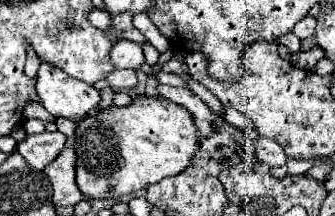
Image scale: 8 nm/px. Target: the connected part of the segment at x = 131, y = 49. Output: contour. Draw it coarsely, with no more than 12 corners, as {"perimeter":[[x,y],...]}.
{"perimeter":[[120,40],[110,60],[116,70],[138,70],[144,64],[140,44]]}

